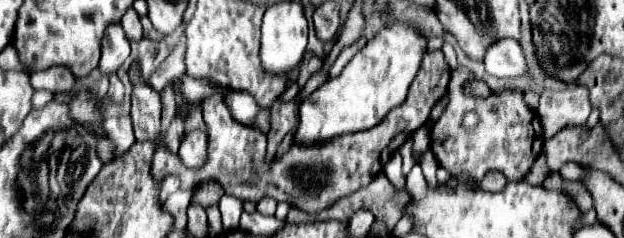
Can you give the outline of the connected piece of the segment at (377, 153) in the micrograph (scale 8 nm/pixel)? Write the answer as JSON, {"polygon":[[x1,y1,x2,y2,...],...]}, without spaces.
{"polygon":[[428,51,422,57,418,75,412,81,404,103,394,107,376,127,336,137,332,141,308,149,292,145,280,161,272,163,264,163,264,151,258,151,258,133,262,131,252,125,238,123,232,117,224,99,208,97,202,101,204,123,208,129,208,157,204,163,204,173,196,173,196,169,186,167,182,159,166,145,158,145,152,157,152,177,162,181,168,175,178,175,182,191,192,191,200,185,194,183,194,177,204,177,204,181,214,179,224,187,228,195,238,199,250,199,258,203,262,197,274,197,276,201,288,201,306,213,320,213,322,209,334,205,340,197,346,197,358,191,360,187,366,187,374,179,374,175,382,171,392,153,398,151,398,147,408,139,408,135,412,135,428,121,432,107,446,93,448,81,450,67,444,61,442,51]]}

